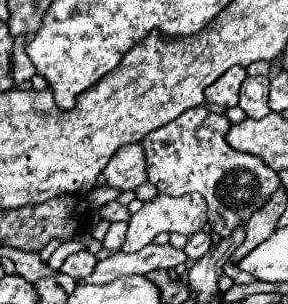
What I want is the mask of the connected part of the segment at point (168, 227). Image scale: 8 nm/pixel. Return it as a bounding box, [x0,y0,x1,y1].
[122,195,206,253]

